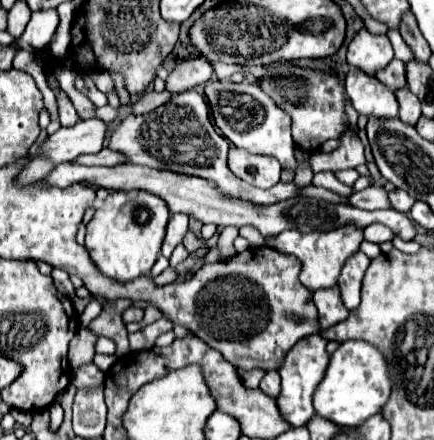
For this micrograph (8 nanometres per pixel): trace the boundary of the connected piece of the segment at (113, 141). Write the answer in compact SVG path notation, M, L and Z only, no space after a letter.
M196 90L174 94L164 106L156 108L150 118L122 118L110 136L108 148L124 154L130 164L206 178L210 182L216 182L216 188L226 198L238 198L252 204L276 204L280 200L294 198L300 190L294 182L278 182L268 190L260 190L252 184L242 184L242 180L238 180L230 172L226 162L230 142L214 130L210 122L208 102Z

